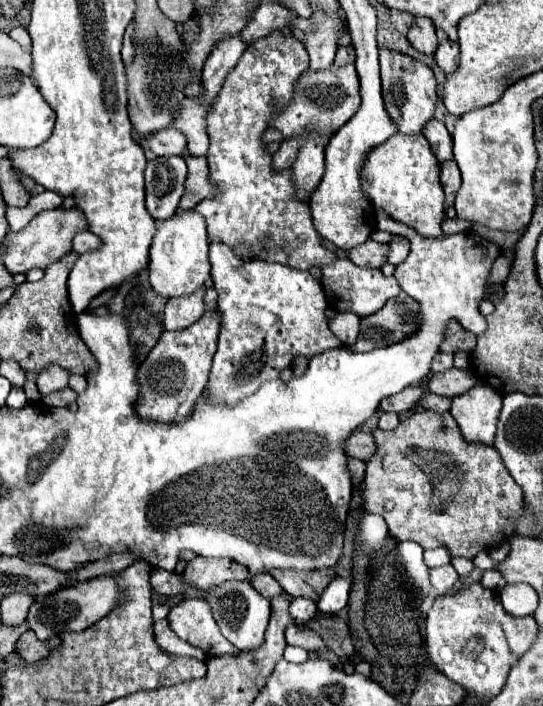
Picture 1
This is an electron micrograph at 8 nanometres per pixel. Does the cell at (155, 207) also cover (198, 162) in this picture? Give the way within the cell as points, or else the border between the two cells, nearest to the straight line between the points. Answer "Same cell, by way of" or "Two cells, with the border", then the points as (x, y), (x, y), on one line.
Two cells, with the border (177, 211), (180, 200), (182, 199), (182, 196), (185, 192), (185, 181), (187, 178), (187, 164), (183, 155)

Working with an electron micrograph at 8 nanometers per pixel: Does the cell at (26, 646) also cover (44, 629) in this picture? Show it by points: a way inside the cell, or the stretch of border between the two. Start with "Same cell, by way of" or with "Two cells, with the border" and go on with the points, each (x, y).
Two cells, with the border (28, 628), (30, 630), (33, 630), (36, 633), (36, 636), (43, 641), (49, 641), (49, 639), (51, 637), (54, 637), (55, 635), (61, 635)

